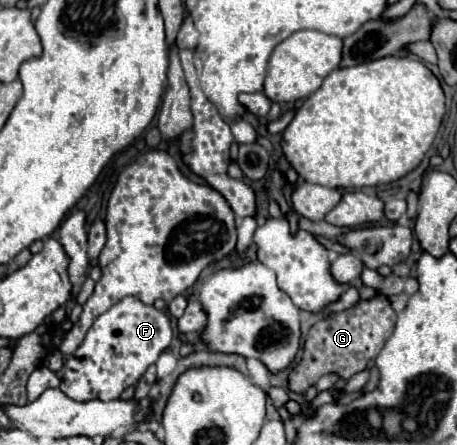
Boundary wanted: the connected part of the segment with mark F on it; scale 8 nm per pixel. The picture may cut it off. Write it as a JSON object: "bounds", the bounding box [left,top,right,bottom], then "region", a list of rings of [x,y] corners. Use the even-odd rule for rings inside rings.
{"bounds":[59,296,173,402],"region":[[[127,296],[103,312],[103,316],[95,318],[83,344],[65,362],[59,390],[77,402],[115,400],[125,388],[133,386],[151,364],[157,362],[159,354],[171,344],[171,338],[173,330],[165,312]]]}

